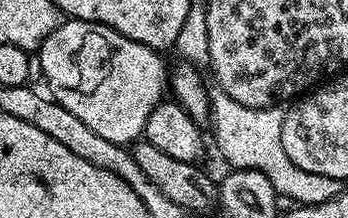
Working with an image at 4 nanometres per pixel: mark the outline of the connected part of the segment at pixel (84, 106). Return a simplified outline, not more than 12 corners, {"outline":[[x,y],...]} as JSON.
{"outline":[[65,19],[47,92],[102,139],[141,140],[170,85],[157,50]]}

